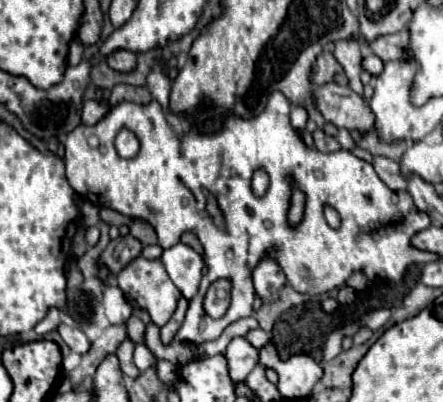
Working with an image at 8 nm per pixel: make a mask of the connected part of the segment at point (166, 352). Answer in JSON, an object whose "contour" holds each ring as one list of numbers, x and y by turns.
{"contour":[[155,323,147,325,147,333,145,333,145,345,149,345,149,349,160,359,170,361,176,366,184,366,197,357,197,350,194,346,183,343,173,343,165,345,159,339,159,327]]}

